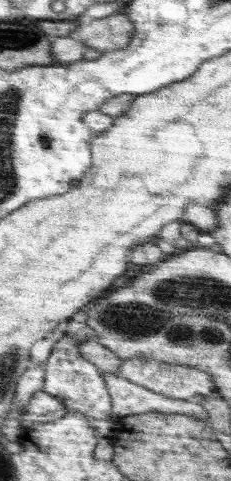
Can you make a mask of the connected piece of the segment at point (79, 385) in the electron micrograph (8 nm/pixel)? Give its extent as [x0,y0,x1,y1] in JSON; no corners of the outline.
[42,335,112,419]

